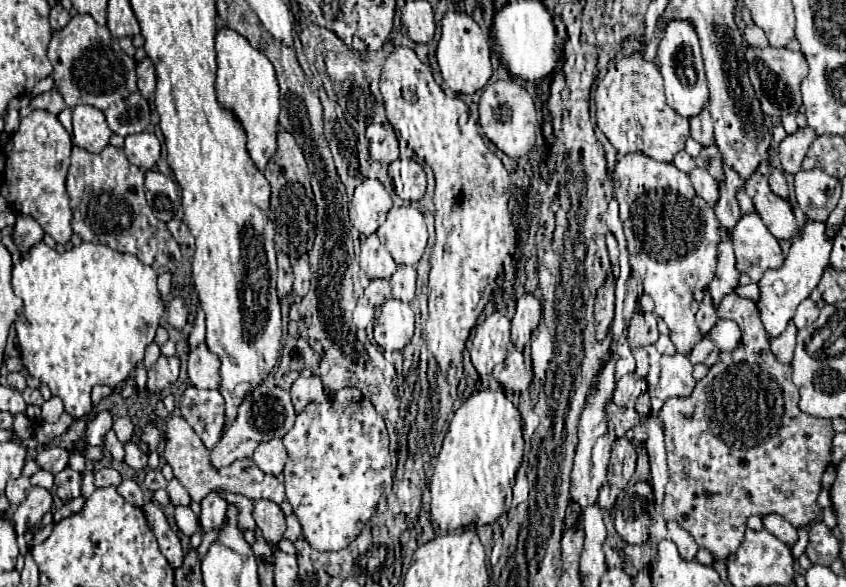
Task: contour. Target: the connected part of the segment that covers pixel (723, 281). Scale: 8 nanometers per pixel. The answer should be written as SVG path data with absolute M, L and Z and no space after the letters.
M722 242L718 246L720 254L718 254L718 270L716 270L716 278L710 282L710 296L714 300L714 308L718 308L718 304L722 302L722 296L726 296L726 292L732 292L738 286L738 276L740 272L734 266L734 252L732 252L732 244L730 242Z

